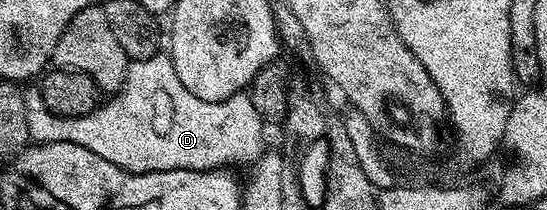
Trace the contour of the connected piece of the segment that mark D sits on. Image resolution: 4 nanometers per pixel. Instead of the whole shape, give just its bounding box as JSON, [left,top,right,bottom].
[25,53,263,175]

